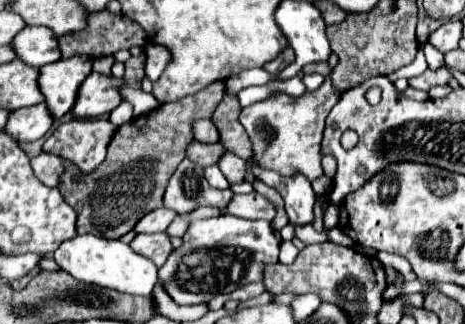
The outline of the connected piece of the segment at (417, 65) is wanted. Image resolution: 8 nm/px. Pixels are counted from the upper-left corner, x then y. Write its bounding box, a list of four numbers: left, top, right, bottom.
[388,44,428,82]

